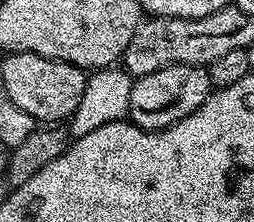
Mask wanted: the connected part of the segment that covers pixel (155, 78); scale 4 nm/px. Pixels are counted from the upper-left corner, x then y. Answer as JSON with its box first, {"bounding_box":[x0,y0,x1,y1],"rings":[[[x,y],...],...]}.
{"bounding_box":[128,65,213,131],"rings":[[[170,65],[154,73],[133,78],[130,89],[130,109],[128,119],[147,131],[161,131],[167,127],[175,128],[186,116],[194,113],[213,90],[207,67],[194,65]]]}

